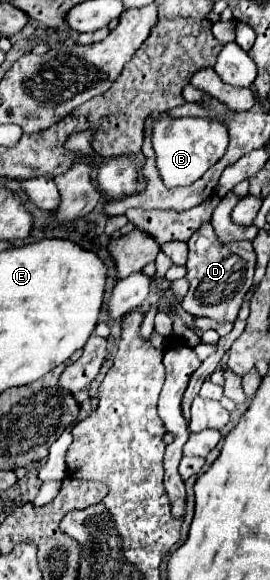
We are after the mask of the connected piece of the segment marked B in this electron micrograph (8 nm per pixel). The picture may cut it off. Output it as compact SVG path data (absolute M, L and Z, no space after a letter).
M162 113L154 123L152 145L164 185L182 187L198 181L224 155L228 147L228 131L224 125L208 117L170 117L168 113Z

